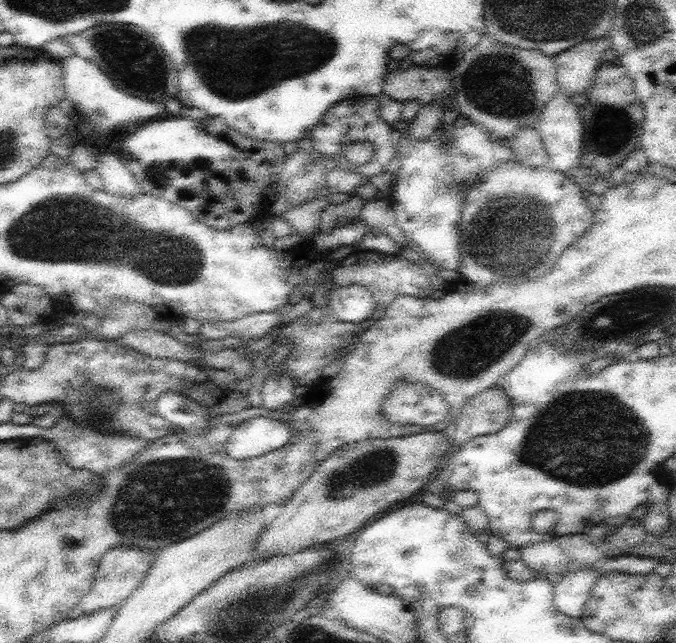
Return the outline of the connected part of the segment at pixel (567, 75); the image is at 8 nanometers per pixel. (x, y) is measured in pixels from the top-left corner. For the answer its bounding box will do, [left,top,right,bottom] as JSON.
[554,33,612,97]

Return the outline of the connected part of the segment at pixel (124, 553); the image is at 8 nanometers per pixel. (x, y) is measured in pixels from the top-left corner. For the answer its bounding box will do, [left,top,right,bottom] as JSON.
[66,546,156,621]

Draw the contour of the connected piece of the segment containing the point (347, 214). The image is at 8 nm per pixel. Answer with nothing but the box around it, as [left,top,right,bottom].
[320,195,366,233]

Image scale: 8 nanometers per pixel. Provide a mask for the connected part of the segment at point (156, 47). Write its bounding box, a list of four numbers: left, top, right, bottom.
[62,23,181,105]

